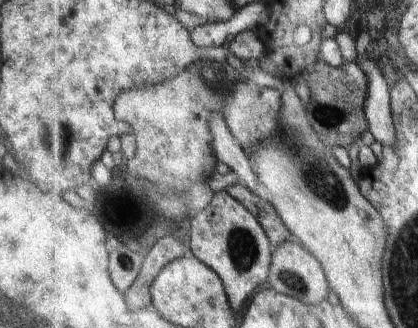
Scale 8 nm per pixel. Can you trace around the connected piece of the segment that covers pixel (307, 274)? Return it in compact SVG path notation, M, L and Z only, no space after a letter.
M286 240L273 248L272 266L269 271L268 285L277 292L291 295L306 303L317 304L326 299L331 288L328 276L316 256L310 253L299 241Z

